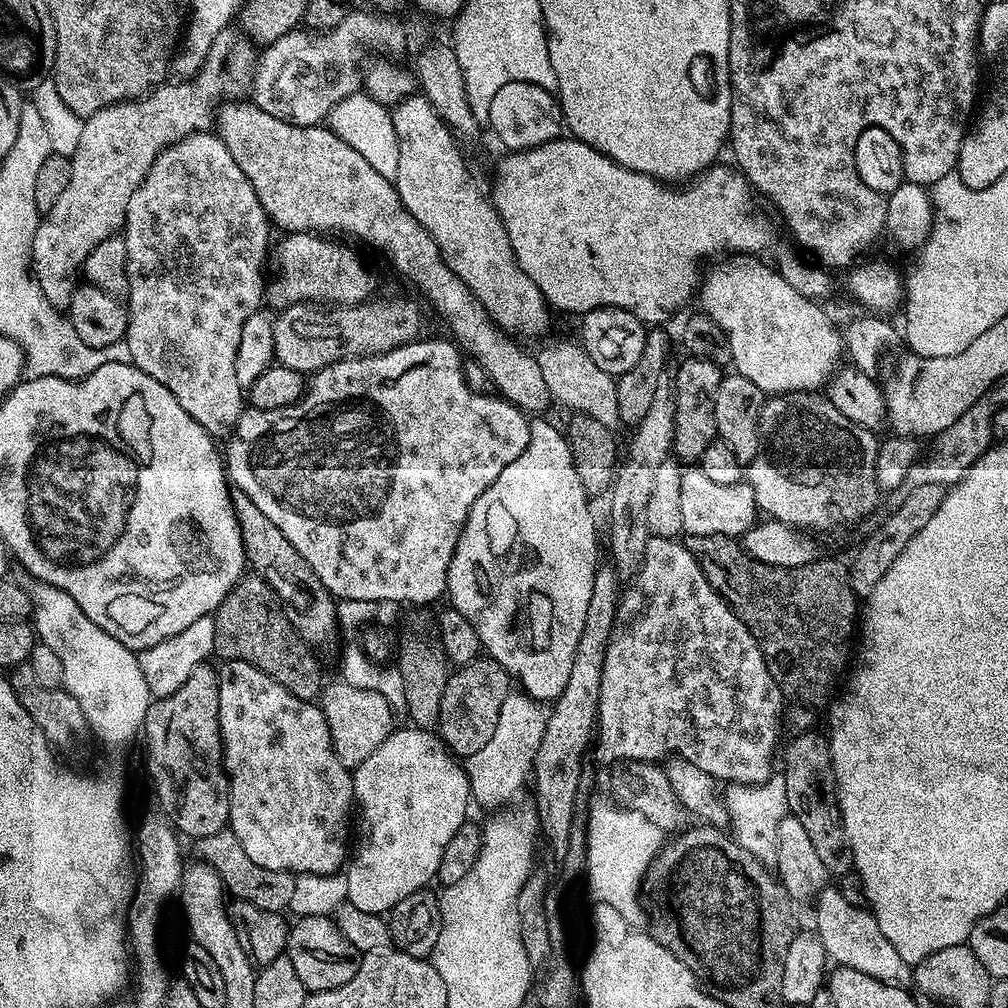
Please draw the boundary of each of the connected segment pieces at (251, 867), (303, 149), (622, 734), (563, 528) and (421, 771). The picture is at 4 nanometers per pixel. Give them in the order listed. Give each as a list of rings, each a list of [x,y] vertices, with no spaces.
[[[230,830],[199,837],[199,859],[209,864],[220,875],[224,883],[227,895],[237,900],[245,900],[262,910],[283,913],[289,907],[293,897],[296,876],[291,872],[279,872],[278,870],[266,870],[246,855],[242,850],[242,842]]]
[[[240,98],[229,99],[227,102],[221,103],[219,107],[215,109],[214,128],[219,135],[220,141],[226,146],[226,150],[230,150],[230,158],[234,158],[234,162],[238,162],[238,170],[242,170],[242,174],[246,174],[250,186],[254,186],[254,194],[258,194],[258,202],[263,206],[269,221],[271,221],[275,227],[277,224],[278,227],[284,228],[280,230],[283,230],[285,233],[315,232],[317,234],[334,234],[330,232],[345,232],[346,235],[357,236],[358,239],[366,240],[368,243],[373,244],[378,251],[385,252],[385,254],[400,267],[401,274],[404,275],[434,307],[436,307],[437,314],[448,323],[449,330],[453,332],[451,335],[454,337],[455,343],[459,345],[467,355],[469,352],[469,354],[480,363],[481,370],[488,375],[489,382],[496,387],[493,389],[525,414],[544,414],[544,411],[548,408],[548,404],[550,405],[550,397],[546,388],[545,379],[542,378],[541,367],[538,366],[535,355],[533,355],[532,352],[528,353],[524,348],[519,348],[519,346],[511,340],[510,337],[512,336],[509,335],[507,331],[501,330],[498,327],[496,321],[488,315],[488,312],[482,306],[482,302],[478,302],[478,298],[474,298],[474,294],[466,286],[466,282],[462,282],[462,278],[458,278],[458,274],[454,274],[454,270],[450,270],[450,266],[446,266],[446,262],[442,258],[442,254],[438,250],[434,238],[430,238],[430,234],[414,218],[414,214],[410,214],[406,210],[406,206],[402,206],[402,198],[398,194],[395,183],[386,178],[382,178],[382,174],[378,174],[378,170],[374,170],[374,166],[370,166],[370,162],[366,162],[366,158],[362,158],[362,154],[358,154],[358,150],[354,150],[354,146],[346,146],[346,142],[342,142],[342,138],[338,138],[338,134],[334,134],[331,128],[327,126],[317,126],[314,124],[310,126],[298,126],[297,124],[293,124],[290,120],[274,118],[274,114],[266,114],[266,110],[262,110],[254,102],[245,102]]]
[[[661,536],[650,537],[646,546],[644,564],[620,597],[620,604],[616,608],[616,621],[612,627],[610,642],[606,646],[594,733],[594,756],[595,752],[597,756],[595,759],[605,760],[608,766],[612,766],[626,760],[663,762],[673,756],[681,756],[686,758],[686,762],[694,762],[698,770],[706,770],[706,774],[710,774],[721,782],[761,784],[766,782],[774,772],[771,756],[776,748],[776,739],[780,736],[780,720],[782,724],[784,704],[786,705],[786,697],[781,694],[779,686],[774,682],[766,666],[764,655],[760,653],[760,644],[742,621],[732,613],[732,607],[714,589],[708,587],[708,579],[704,577],[704,572],[698,566],[698,562],[690,554],[687,543]]]
[[[544,418],[533,419],[531,425],[532,437],[526,450],[522,450],[522,454],[518,454],[518,458],[514,458],[514,462],[510,462],[506,470],[498,474],[498,478],[494,478],[494,482],[482,493],[478,502],[474,502],[466,518],[458,546],[454,550],[454,558],[450,562],[446,596],[447,599],[452,599],[449,600],[451,607],[457,608],[462,614],[466,614],[466,618],[470,618],[470,626],[478,630],[483,651],[500,663],[513,681],[520,680],[519,687],[523,691],[537,702],[545,702],[544,700],[554,702],[560,697],[562,690],[566,690],[566,682],[570,678],[570,666],[574,663],[574,650],[578,650],[578,638],[582,638],[582,626],[586,626],[586,606],[590,606],[590,590],[594,590],[594,574],[598,567],[596,520],[588,509],[590,497],[584,492],[574,468],[574,458],[571,457],[571,446],[568,444],[567,435],[561,429],[559,432],[554,425],[547,424]]]
[[[415,726],[407,727],[408,728],[400,729],[399,727],[395,729],[387,736],[386,741],[382,742],[382,746],[374,751],[373,754],[370,754],[369,758],[366,758],[366,760],[360,763],[352,772],[352,793],[357,814],[358,840],[356,842],[355,839],[354,855],[351,857],[350,863],[346,868],[346,875],[349,882],[347,903],[358,906],[358,910],[366,910],[366,914],[374,914],[375,916],[391,912],[395,904],[402,902],[402,898],[414,894],[429,883],[427,881],[428,879],[431,881],[433,877],[435,877],[438,866],[441,865],[442,854],[445,853],[446,846],[449,845],[450,840],[454,834],[457,833],[458,828],[466,822],[468,804],[470,805],[472,800],[467,769],[455,758],[454,754],[448,750],[440,736],[435,731],[429,729]]]

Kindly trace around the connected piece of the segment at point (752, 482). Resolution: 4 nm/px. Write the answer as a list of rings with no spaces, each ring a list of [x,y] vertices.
[[[819,391],[769,395],[760,407],[759,430],[762,447],[747,465],[746,483],[754,490],[756,507],[765,517],[808,534],[836,532],[866,519],[882,504],[882,489],[876,480],[880,449],[877,433],[850,422],[838,406],[828,401],[827,395]]]

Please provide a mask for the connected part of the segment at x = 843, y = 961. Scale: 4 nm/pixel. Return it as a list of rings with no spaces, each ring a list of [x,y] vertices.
[[[836,886],[823,888],[814,901],[814,907],[814,931],[833,965],[862,970],[862,974],[870,974],[870,978],[878,978],[878,982],[886,982],[886,986],[908,988],[913,983],[913,969],[906,962],[902,962],[898,950],[894,950],[894,946],[890,946],[890,941],[886,939],[886,934],[878,930],[878,922],[867,907],[859,908],[846,902]]]

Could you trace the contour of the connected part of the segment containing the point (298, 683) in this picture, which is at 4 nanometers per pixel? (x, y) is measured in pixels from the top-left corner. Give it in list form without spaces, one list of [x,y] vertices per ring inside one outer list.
[[[248,574],[241,579],[235,588],[226,594],[226,598],[221,602],[219,608],[214,613],[214,653],[221,661],[241,660],[250,662],[262,674],[274,678],[290,694],[294,694],[303,700],[315,701],[321,695],[322,683],[320,684],[320,664],[316,661],[317,653],[308,647],[308,644],[296,633],[296,627],[286,618],[284,605],[276,597],[276,592],[272,589],[267,580],[255,574]]]

